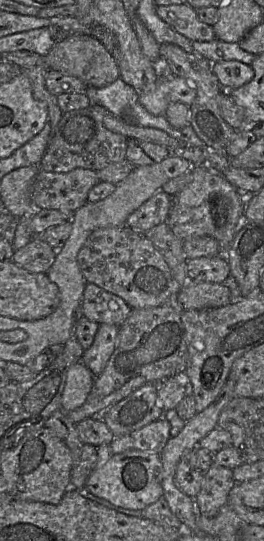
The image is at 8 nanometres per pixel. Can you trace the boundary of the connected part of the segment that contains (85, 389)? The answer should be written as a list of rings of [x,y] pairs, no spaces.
[[[82,363],[73,364],[65,375],[61,410],[68,413],[84,404],[95,380],[94,374]]]

